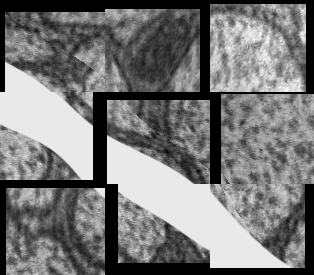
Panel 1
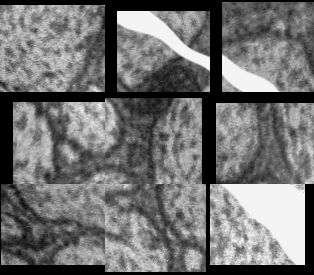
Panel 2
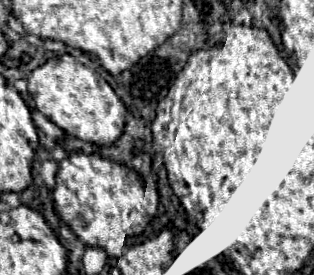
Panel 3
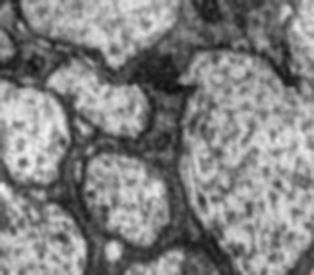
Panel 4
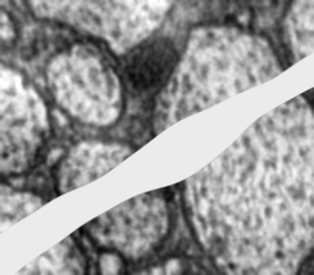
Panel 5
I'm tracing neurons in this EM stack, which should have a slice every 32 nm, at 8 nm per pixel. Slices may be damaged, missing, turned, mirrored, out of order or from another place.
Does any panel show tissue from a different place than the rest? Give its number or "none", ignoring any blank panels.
none

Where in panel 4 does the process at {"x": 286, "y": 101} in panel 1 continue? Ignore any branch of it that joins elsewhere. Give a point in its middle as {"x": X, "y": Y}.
{"x": 261, "y": 156}

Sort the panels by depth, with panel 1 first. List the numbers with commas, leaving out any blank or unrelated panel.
1, 4, 3, 2, 5

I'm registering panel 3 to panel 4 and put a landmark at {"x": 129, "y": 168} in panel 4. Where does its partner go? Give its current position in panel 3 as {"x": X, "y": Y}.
{"x": 104, "y": 174}

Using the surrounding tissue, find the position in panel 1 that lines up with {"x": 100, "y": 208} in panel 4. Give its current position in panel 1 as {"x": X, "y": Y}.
{"x": 91, "y": 238}

